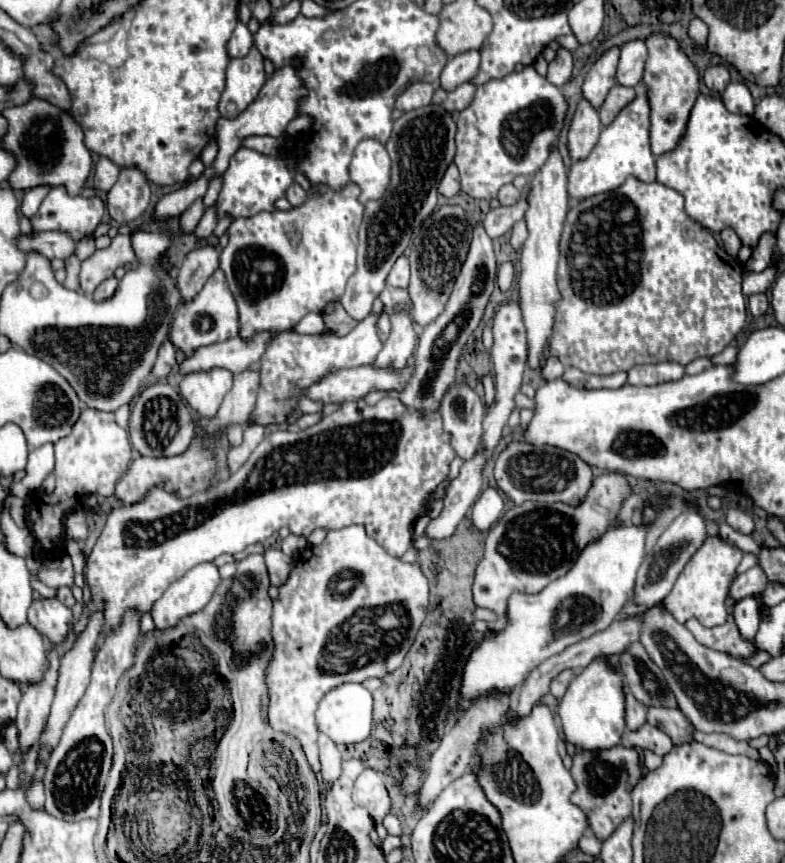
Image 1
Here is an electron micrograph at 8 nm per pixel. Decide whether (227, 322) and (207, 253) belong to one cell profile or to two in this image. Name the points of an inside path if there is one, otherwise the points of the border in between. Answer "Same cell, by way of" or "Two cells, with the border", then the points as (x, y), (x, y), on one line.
Two cells, with the border (181, 304), (190, 303), (194, 300), (208, 281), (208, 278), (219, 269)

